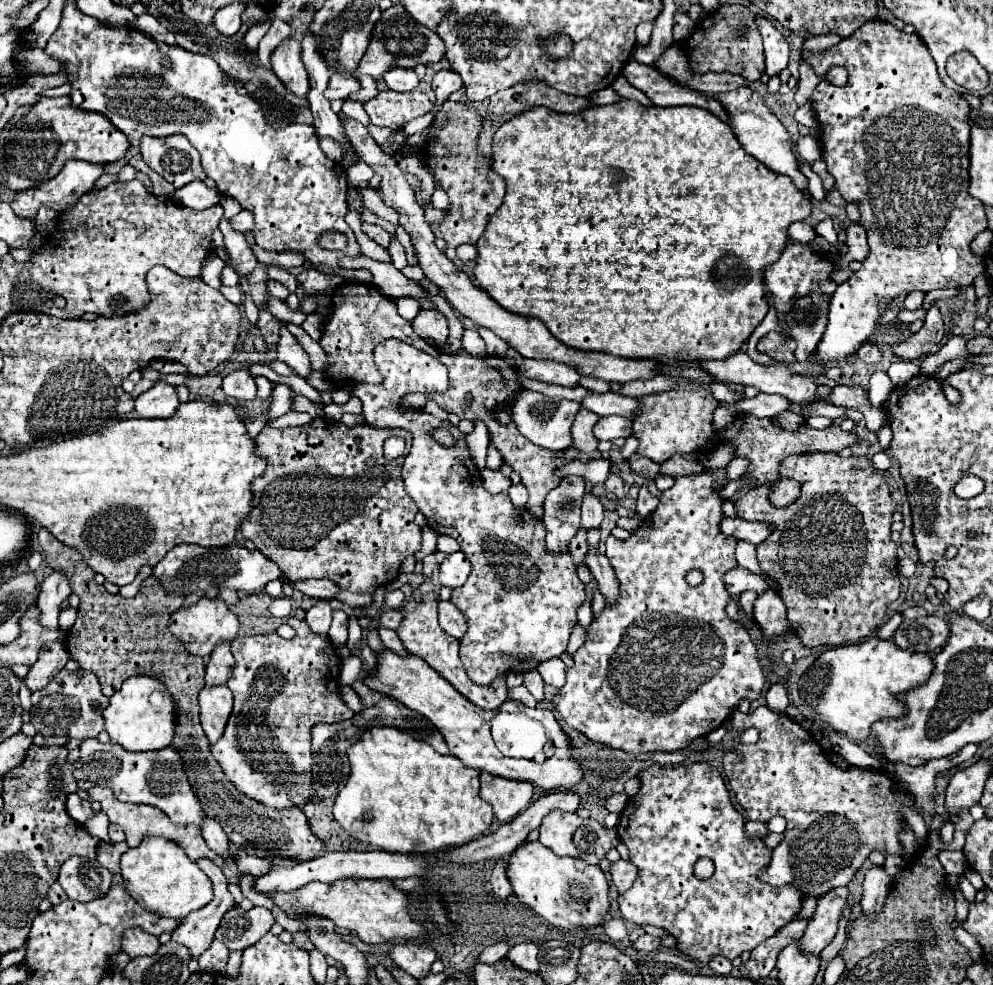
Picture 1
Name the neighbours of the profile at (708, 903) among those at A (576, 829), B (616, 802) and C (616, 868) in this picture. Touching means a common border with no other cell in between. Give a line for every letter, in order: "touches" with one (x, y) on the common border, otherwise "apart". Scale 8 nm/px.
A: touches (617, 835)
B: touches (624, 806)
C: touches (635, 879)

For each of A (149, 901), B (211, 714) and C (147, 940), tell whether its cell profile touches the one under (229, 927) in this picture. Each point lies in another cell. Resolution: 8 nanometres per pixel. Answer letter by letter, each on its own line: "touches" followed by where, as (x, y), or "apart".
A: apart
B: apart
C: apart

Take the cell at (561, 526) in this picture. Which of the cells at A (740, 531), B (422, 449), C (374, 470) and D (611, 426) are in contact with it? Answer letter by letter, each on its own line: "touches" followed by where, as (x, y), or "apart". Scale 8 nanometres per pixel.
A: apart
B: touches (544, 541)
C: apart
D: apart

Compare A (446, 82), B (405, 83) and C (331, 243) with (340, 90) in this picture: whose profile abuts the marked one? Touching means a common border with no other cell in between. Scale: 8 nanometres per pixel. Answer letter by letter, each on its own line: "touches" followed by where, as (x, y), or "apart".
A: apart
B: apart
C: apart

